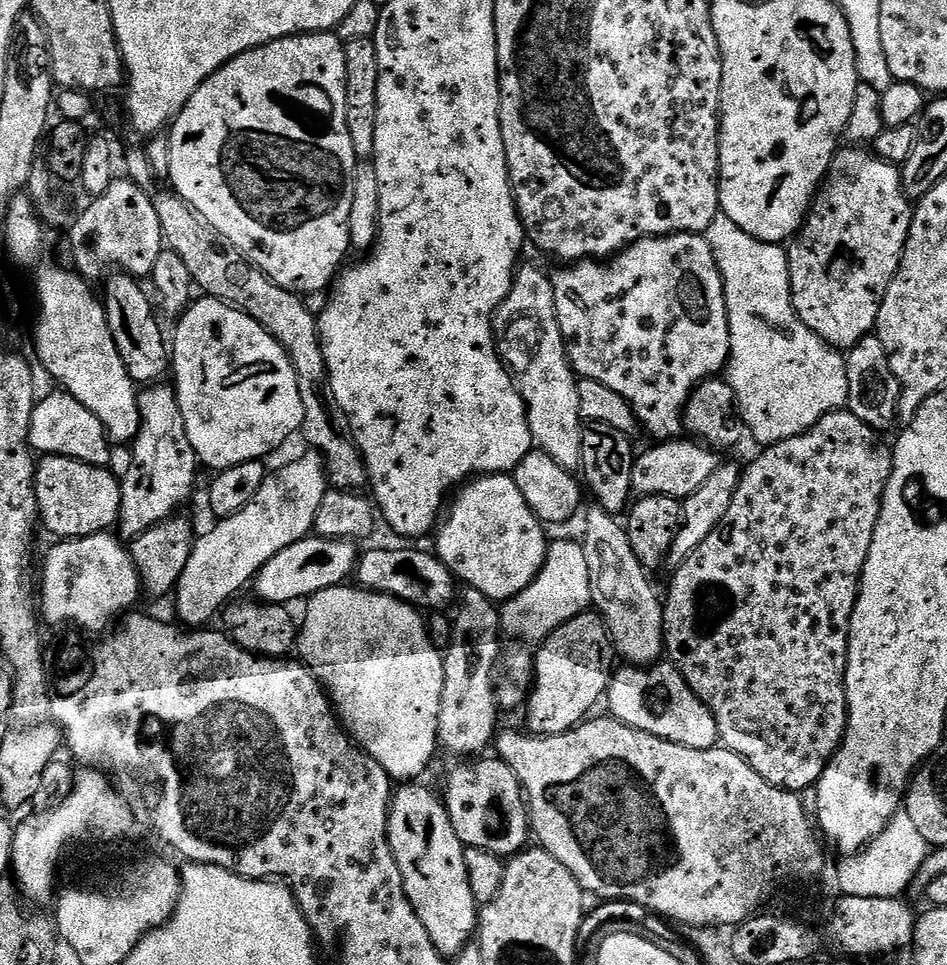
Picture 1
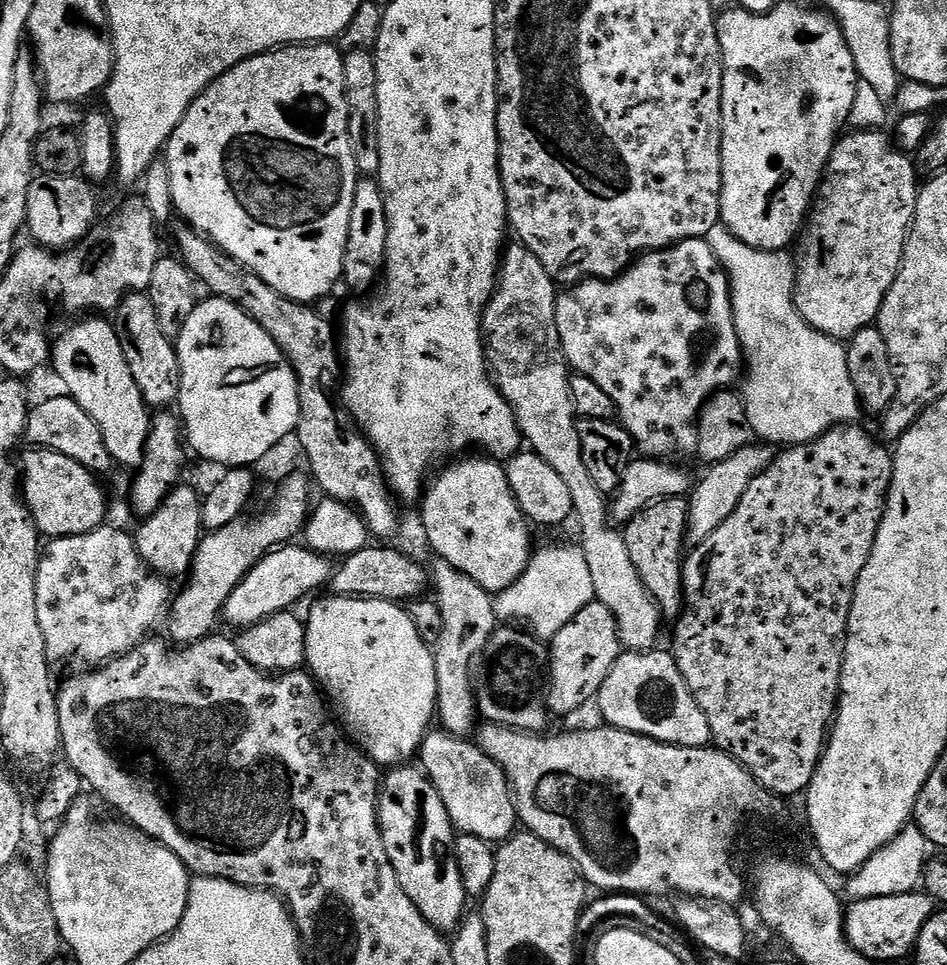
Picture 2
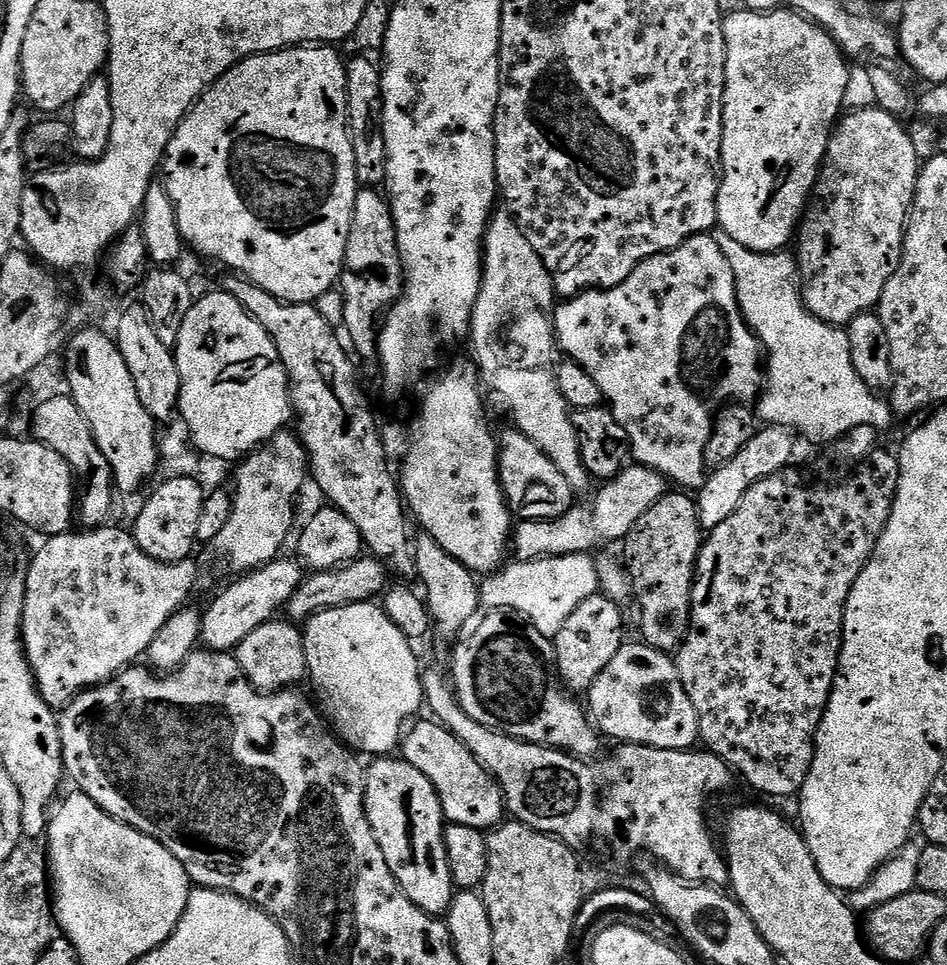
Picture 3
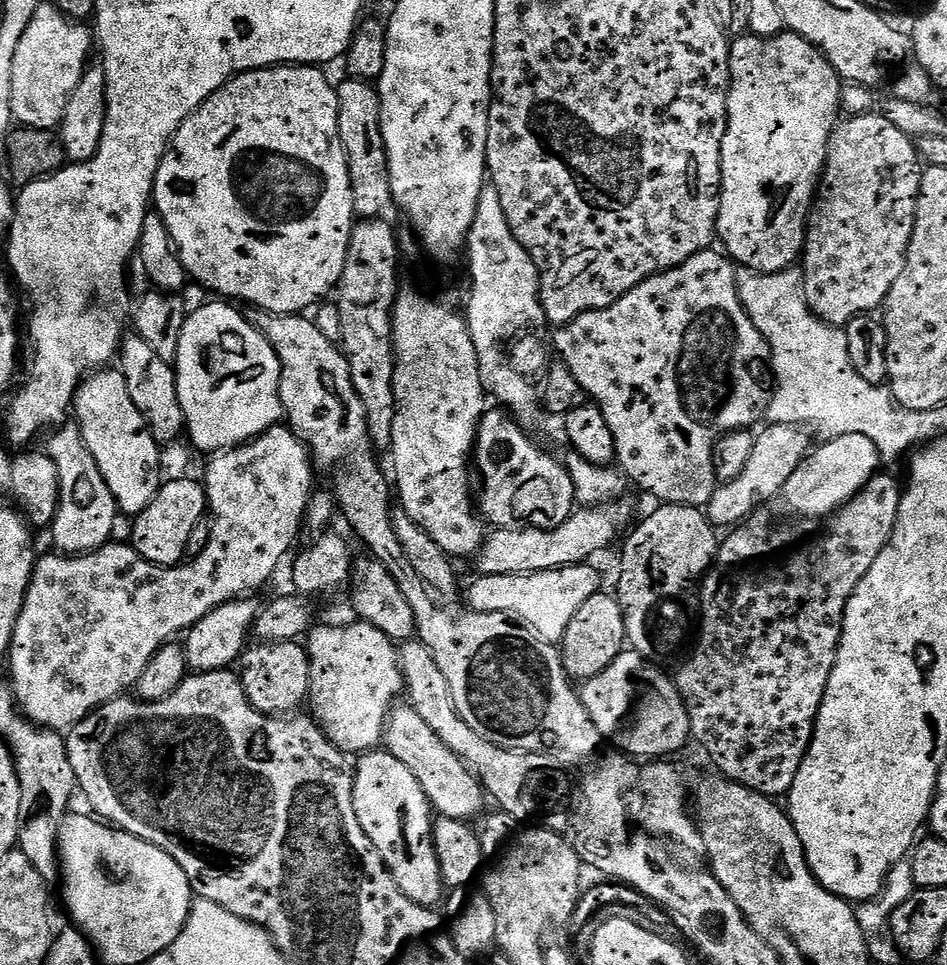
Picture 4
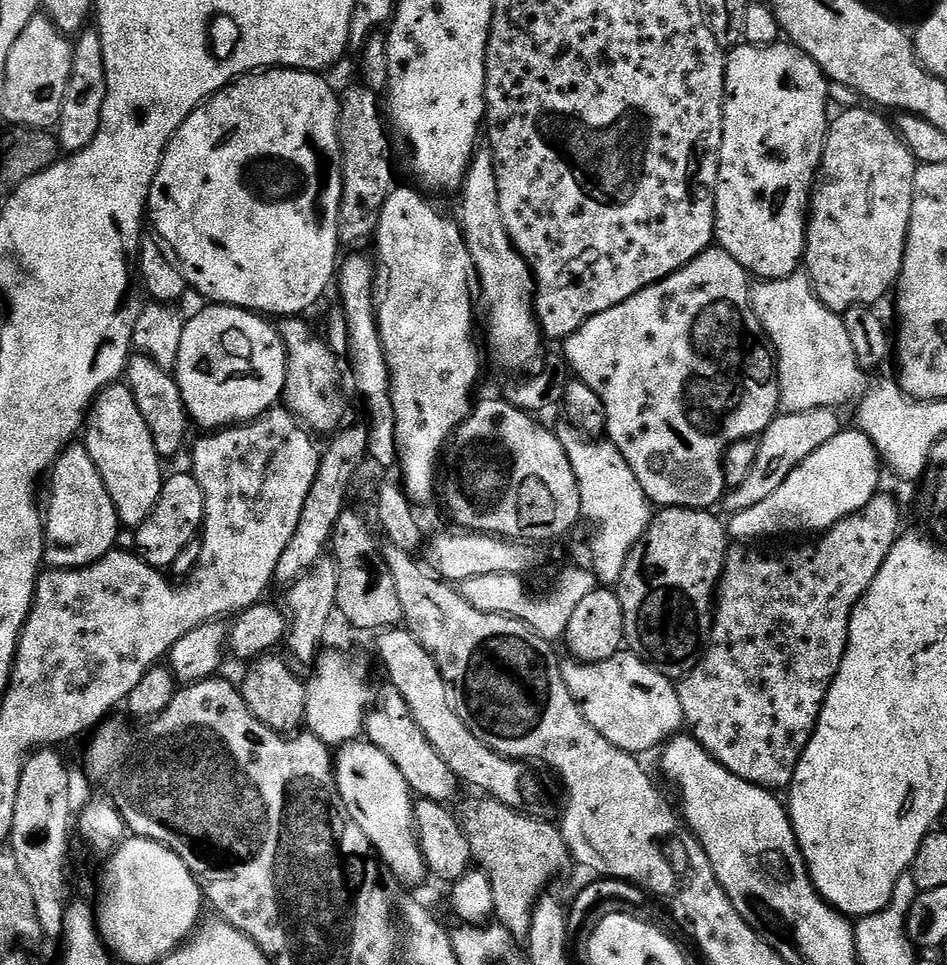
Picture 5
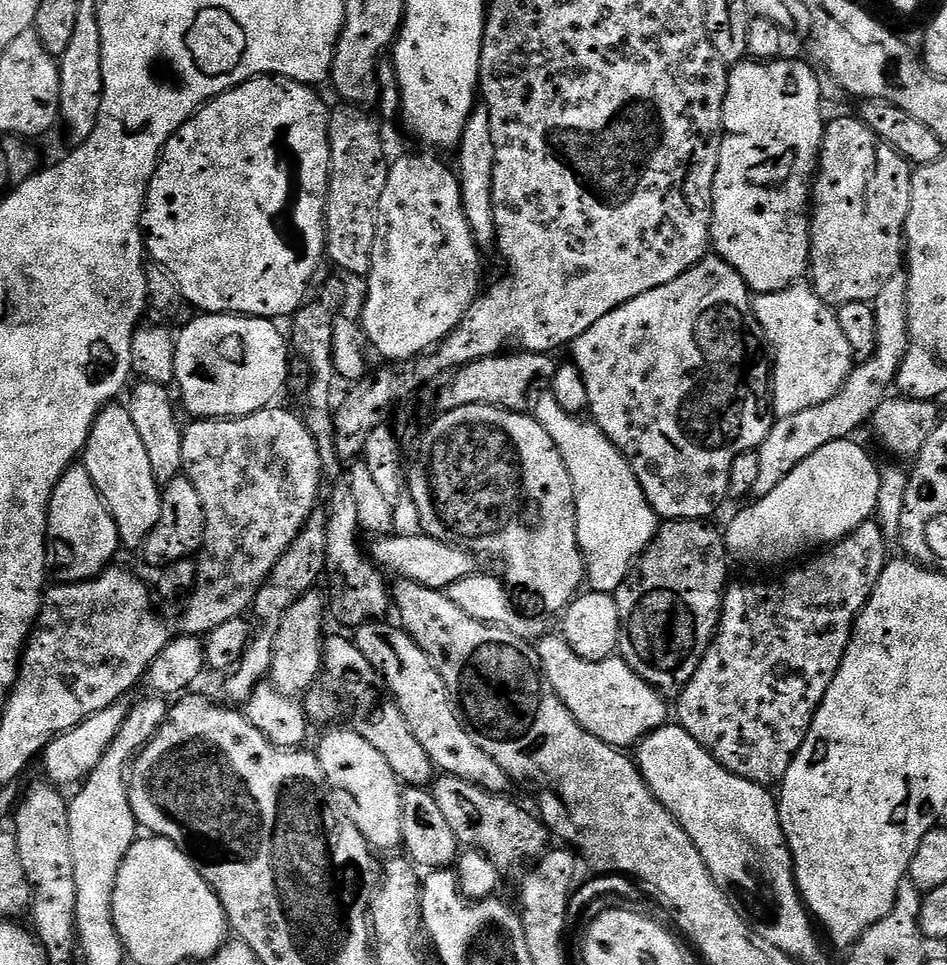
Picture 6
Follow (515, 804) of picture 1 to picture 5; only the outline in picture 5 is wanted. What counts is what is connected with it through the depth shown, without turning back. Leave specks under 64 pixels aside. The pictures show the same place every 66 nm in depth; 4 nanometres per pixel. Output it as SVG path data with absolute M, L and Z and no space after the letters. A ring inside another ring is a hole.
M385 683L380 697L377 700L375 697L374 703L369 707L364 717L364 732L368 743L381 748L390 758L390 762L394 762L394 766L402 770L402 778L406 778L406 782L417 797L448 802L455 794L458 777L452 773L450 766L446 766L446 762L442 762L442 754L438 754L438 750L430 746L418 722L414 722L410 706L406 706L406 698L398 694L392 683Z

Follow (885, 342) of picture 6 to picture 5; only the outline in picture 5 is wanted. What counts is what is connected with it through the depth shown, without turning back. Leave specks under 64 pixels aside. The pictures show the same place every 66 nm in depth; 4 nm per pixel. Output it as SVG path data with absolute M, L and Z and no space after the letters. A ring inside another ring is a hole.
M819 408L818 410L806 410L805 412L784 412L777 415L775 420L770 422L770 426L765 430L764 435L759 437L758 458L754 461L754 468L750 470L750 476L742 486L731 489L722 501L722 508L728 514L750 510L750 506L758 506L765 498L770 498L786 478L814 450L826 446L830 438L834 438L838 433L845 431L846 424L840 417L841 413L835 408Z

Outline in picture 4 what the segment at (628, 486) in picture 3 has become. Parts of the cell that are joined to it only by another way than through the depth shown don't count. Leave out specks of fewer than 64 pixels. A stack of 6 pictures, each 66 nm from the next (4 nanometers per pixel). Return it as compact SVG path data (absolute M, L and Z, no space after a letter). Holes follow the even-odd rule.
M605 502L577 507L572 515L566 518L566 522L562 522L557 528L520 526L489 531L484 545L474 557L477 568L475 571L481 576L518 574L519 572L541 572L550 568L565 568L571 564L591 561L593 559L591 556L595 552L610 547L615 542L616 535L618 540L621 533L629 527L628 519L632 516L631 506L616 503Z

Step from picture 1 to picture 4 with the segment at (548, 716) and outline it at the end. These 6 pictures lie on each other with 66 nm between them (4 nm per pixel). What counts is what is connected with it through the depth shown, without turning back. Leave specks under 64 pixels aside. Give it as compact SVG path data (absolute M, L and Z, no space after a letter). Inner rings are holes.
M607 591L596 592L582 605L578 614L570 618L570 626L566 626L566 634L560 641L560 657L564 660L564 669L568 671L573 681L583 682L591 676L602 674L620 652L625 651L628 635L624 611L615 595L606 594Z

